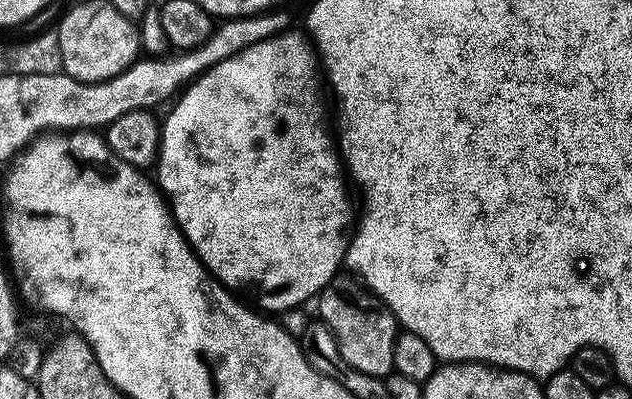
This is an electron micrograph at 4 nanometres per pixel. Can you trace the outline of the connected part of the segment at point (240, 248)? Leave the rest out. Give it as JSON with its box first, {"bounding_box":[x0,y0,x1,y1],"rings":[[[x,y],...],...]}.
{"bounding_box":[155,31,355,309],"rings":[[[286,31],[275,37],[268,37],[266,41],[255,43],[242,53],[237,53],[226,61],[220,61],[217,64],[219,71],[213,69],[213,77],[208,77],[205,72],[202,73],[200,77],[209,87],[219,87],[233,101],[241,105],[237,125],[163,125],[161,147],[155,162],[156,184],[167,198],[177,226],[192,245],[194,253],[201,258],[201,264],[225,286],[226,290],[246,289],[247,292],[257,296],[258,303],[265,309],[293,309],[304,301],[312,302],[321,290],[338,276],[340,269],[337,268],[342,268],[345,253],[349,250],[351,230],[355,225],[353,201],[349,198],[348,187],[345,186],[347,173],[343,168],[338,146],[335,144],[334,134],[332,137],[328,127],[325,126],[325,105],[321,102],[321,85],[317,82],[319,53],[313,41],[304,32],[301,33]]]}

